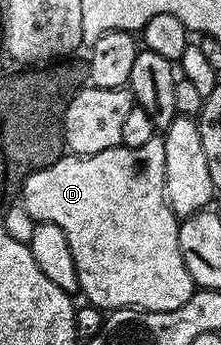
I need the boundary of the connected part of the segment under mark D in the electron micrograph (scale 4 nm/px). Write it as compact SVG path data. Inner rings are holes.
M155 136L143 144L143 148L127 148L120 145L98 154L84 156L62 156L55 164L37 170L25 181L19 195L25 211L33 217L33 221L59 224L63 228L63 236L67 236L67 244L71 244L71 256L75 256L75 272L79 276L79 291L85 294L84 301L90 306L96 306L102 312L114 310L154 310L155 312L171 312L175 308L183 308L187 300L191 300L193 291L193 277L185 263L185 251L179 240L179 219L174 214L165 195L165 169L163 168L164 137Z

